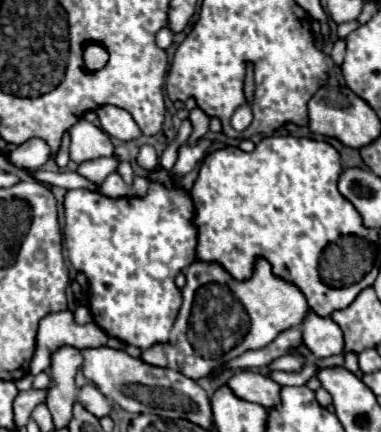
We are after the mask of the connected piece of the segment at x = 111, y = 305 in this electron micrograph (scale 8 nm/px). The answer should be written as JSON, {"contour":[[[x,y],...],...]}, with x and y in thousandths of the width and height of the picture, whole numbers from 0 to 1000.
{"contour":[[[394,428],[388,447],[373,456],[315,456],[315,461],[289,461],[273,456],[268,447],[236,447],[226,438],[194,438],[178,442],[168,456],[168,502],[173,502],[173,521],[168,521],[168,558],[178,572],[178,595],[184,609],[199,627],[220,632],[231,641],[231,715],[241,725],[241,738],[257,757],[273,762],[278,775],[315,785],[331,799],[352,799],[367,808],[394,808],[404,794],[425,794],[441,799],[446,785],[446,762],[467,734],[472,706],[478,706],[478,674],[462,664],[457,646],[472,632],[472,623],[504,613],[514,604],[514,567],[520,567],[520,530],[509,521],[509,498],[514,498],[514,479],[504,465],[504,451],[493,438],[483,433],[436,433],[436,428]]]}

